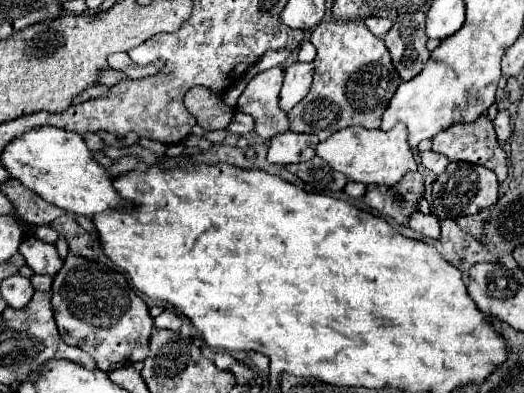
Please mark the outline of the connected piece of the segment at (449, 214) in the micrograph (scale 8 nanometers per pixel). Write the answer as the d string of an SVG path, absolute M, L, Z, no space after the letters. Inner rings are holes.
M451 161L443 175L437 175L433 183L433 215L443 219L457 219L463 215L473 215L495 205L499 199L499 181L493 171L481 165L465 163L465 161Z

